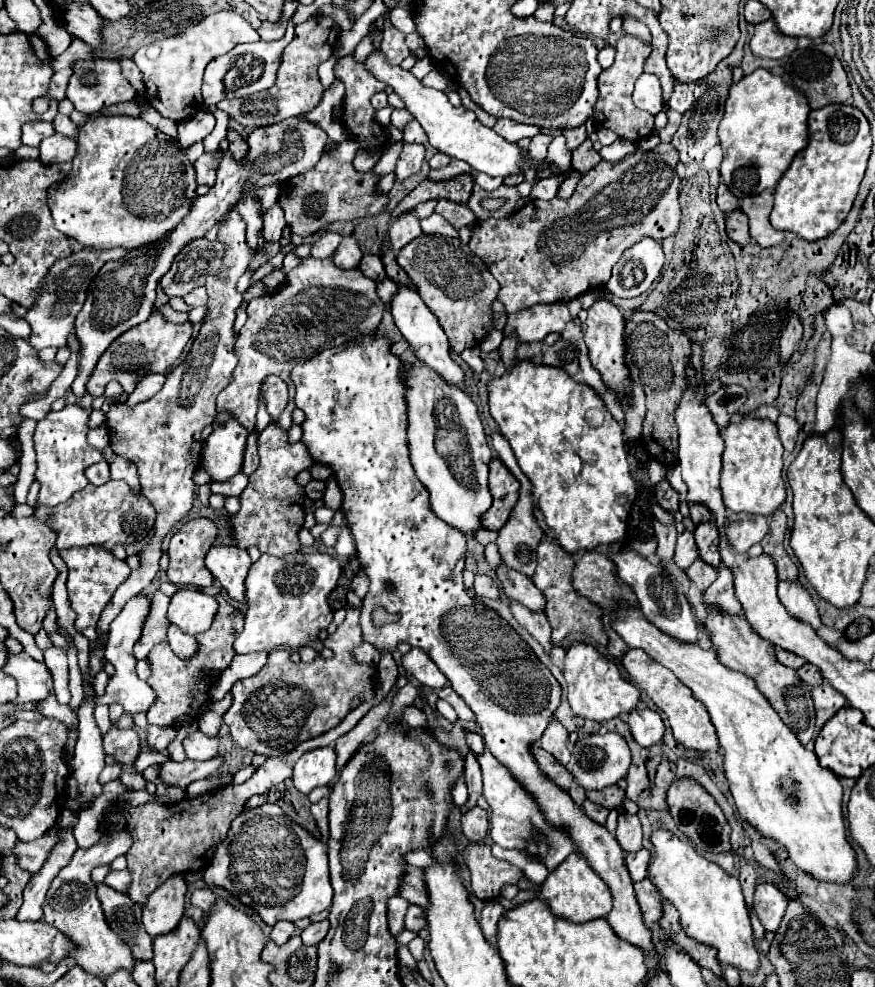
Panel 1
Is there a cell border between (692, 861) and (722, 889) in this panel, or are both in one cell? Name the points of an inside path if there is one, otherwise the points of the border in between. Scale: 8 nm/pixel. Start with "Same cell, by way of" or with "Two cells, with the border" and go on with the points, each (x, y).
Same cell, by way of (709, 871)

